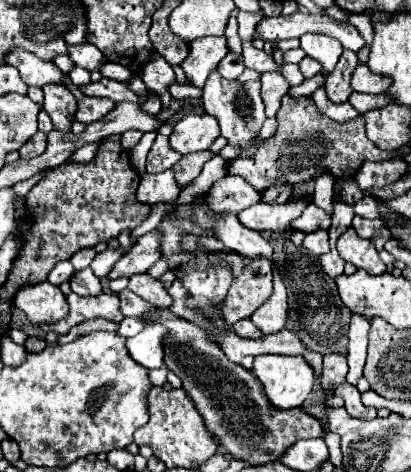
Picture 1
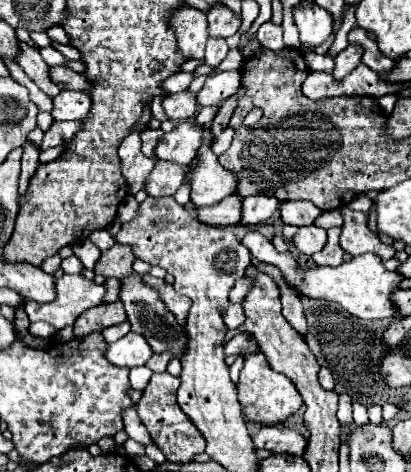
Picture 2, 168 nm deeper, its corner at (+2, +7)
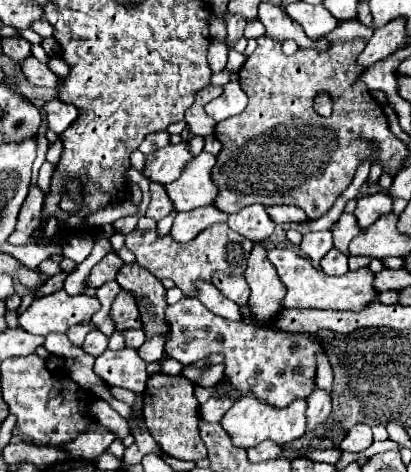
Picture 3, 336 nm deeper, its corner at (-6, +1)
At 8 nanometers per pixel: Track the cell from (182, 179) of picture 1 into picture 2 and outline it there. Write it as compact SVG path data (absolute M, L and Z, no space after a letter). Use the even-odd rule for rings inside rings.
M158 161L146 181L146 191L150 197L168 197L178 191L182 181L184 181L184 165Z

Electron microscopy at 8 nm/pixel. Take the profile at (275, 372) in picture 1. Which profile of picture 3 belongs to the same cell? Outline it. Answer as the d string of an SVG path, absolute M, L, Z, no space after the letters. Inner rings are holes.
M244 395L242 399L238 399L228 411L226 415L222 417L220 425L224 427L224 431L230 435L232 443L240 449L250 449L250 447L256 447L258 443L262 441L274 441L274 443L290 443L298 437L302 437L306 433L306 401L302 399L296 399L290 407L286 409L276 409L276 407L270 407L262 401L258 401L254 395ZM240 433L248 433L248 443L246 441L246 435L240 435ZM240 439L240 441L238 441Z

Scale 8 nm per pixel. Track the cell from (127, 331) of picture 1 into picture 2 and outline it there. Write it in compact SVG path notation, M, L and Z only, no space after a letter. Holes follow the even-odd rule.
M124 321L124 323L120 323L120 325L112 325L112 327L104 329L102 335L104 335L104 339L106 339L108 343L114 343L116 339L124 337L128 331L130 331L130 321Z

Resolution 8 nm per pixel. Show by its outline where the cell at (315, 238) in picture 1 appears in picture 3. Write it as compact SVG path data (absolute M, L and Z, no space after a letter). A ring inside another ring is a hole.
M316 231L316 233L306 233L300 249L306 257L310 257L312 261L320 261L330 249L332 249L332 233L330 231Z

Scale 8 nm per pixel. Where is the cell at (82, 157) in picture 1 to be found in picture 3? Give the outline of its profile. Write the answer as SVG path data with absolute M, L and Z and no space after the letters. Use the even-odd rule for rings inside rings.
M46 161L39 170L37 183L40 186L41 190L43 191L44 197L46 197L47 194L49 193L51 178L54 169L55 169L54 165Z

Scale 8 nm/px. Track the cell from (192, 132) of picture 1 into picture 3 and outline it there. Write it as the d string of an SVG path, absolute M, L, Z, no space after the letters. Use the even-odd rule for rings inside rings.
M170 143L168 147L162 147L162 149L146 155L146 165L144 165L142 175L150 183L168 185L176 177L180 177L184 165L190 159L192 159L192 155L188 151L188 143L178 143L178 145Z

